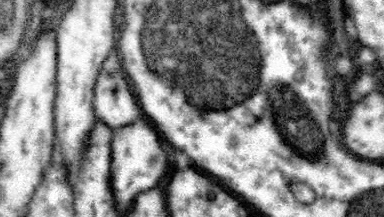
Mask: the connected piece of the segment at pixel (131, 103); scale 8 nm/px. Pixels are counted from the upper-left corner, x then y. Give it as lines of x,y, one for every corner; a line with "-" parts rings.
111,53
99,71
94,88
93,110
98,121
109,129
128,126
143,115
142,106
138,103
138,99
134,98
134,91
130,90
126,74
118,63
118,54

